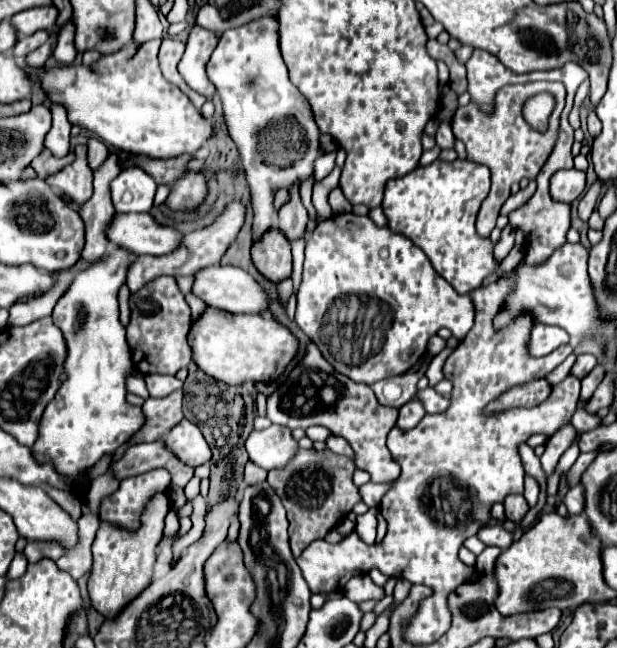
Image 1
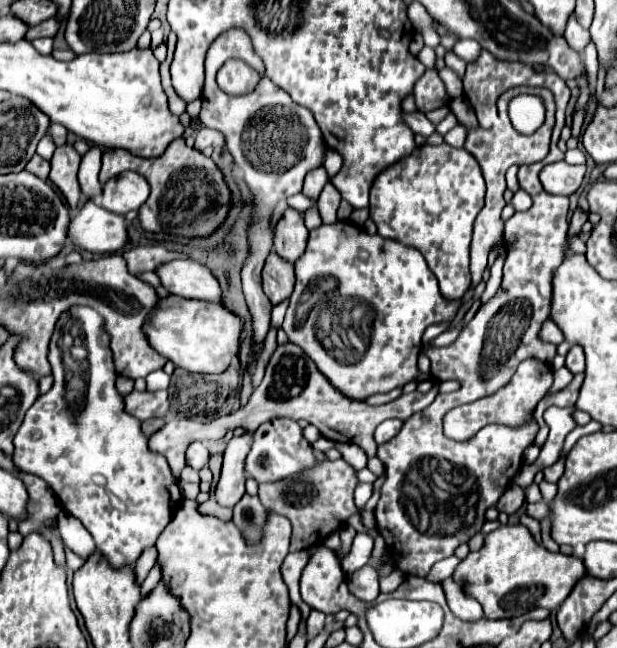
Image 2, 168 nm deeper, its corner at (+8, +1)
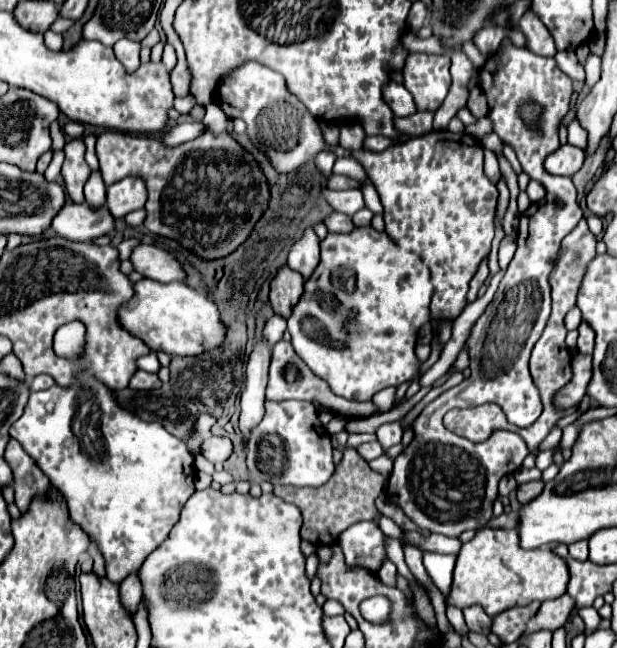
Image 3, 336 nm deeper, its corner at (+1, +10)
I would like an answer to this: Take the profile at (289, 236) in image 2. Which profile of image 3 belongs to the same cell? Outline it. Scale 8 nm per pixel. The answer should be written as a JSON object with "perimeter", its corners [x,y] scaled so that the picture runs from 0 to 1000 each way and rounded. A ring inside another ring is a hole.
{"perimeter":[[[498,350],[491,366],[475,375],[468,397],[465,397],[465,409],[475,418],[485,418],[491,427],[501,427],[501,421],[507,421],[507,415],[514,412],[517,403],[517,366],[511,363],[507,350]]]}

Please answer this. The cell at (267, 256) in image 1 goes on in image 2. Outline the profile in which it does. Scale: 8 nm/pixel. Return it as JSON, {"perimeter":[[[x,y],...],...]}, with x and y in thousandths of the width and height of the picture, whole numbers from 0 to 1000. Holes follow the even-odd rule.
{"perimeter":[[[438,392],[431,398],[431,410],[425,417],[425,438],[441,472],[470,460],[476,448],[476,407],[457,401],[451,392]]]}

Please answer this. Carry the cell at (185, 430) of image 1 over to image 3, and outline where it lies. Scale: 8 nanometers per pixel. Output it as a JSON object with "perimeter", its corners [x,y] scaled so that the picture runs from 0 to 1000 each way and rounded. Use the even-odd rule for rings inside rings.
{"perimeter":[[[339,674],[329,681],[326,687],[326,702],[332,708],[339,708],[342,715],[361,715],[378,696],[378,687],[374,687],[374,677],[371,674]]]}

